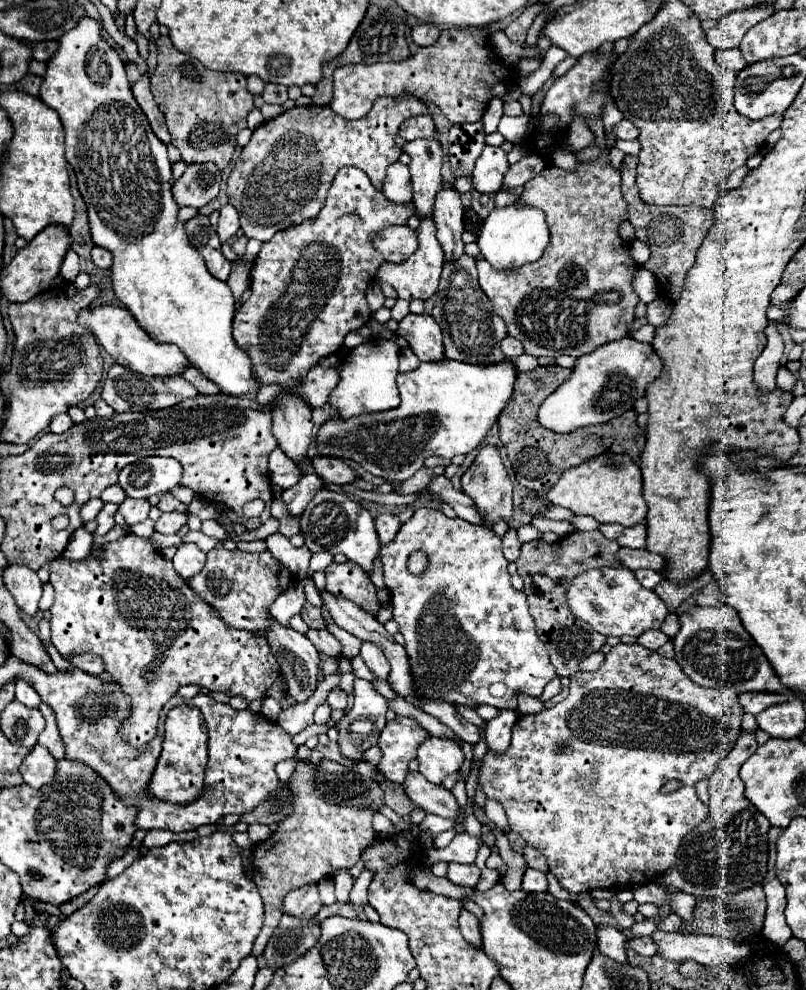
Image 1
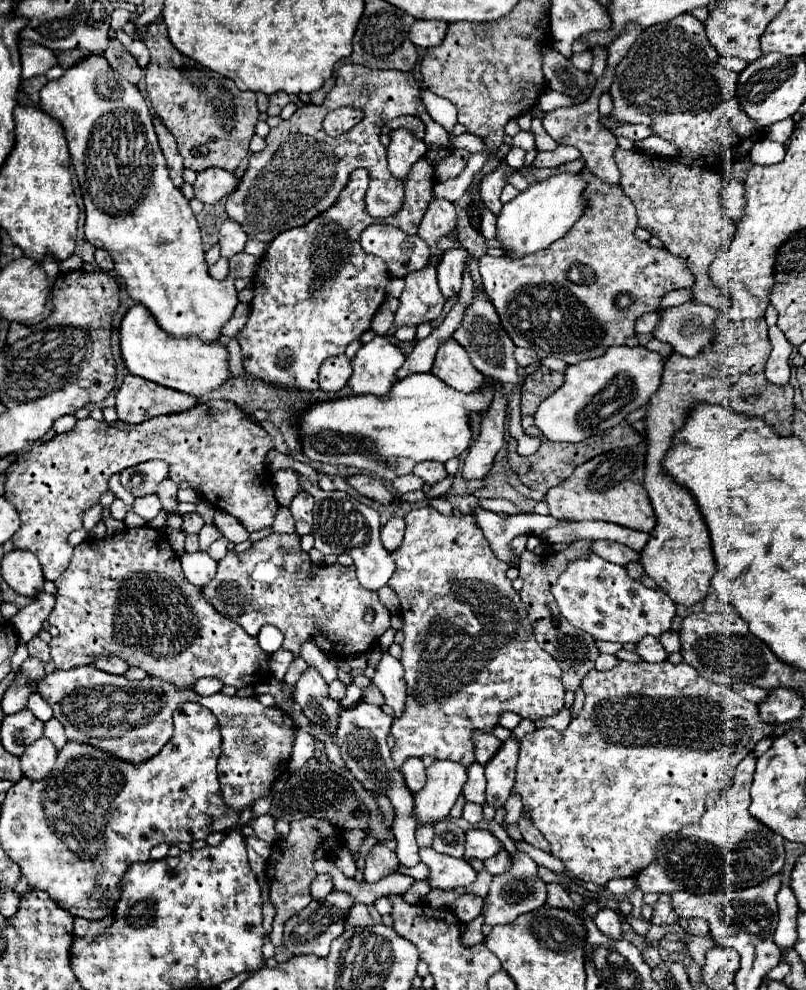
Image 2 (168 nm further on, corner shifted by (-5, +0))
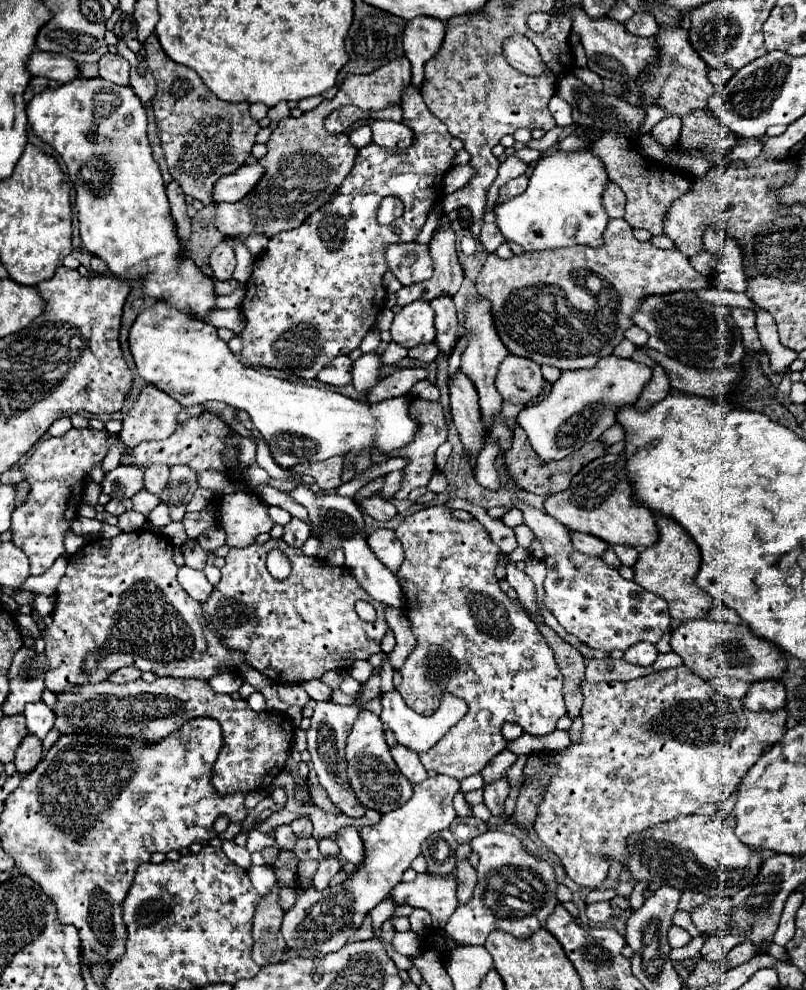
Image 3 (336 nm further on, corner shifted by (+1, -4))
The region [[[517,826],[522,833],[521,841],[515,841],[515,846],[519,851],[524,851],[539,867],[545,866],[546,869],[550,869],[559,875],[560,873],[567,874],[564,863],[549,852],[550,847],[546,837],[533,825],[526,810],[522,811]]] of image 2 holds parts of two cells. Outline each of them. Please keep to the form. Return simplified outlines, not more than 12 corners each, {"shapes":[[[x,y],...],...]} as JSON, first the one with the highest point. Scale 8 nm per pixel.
{"shapes":[[[522,811],[517,826],[521,840],[544,852],[550,851],[546,837]],[[524,840],[515,841],[539,867],[545,866],[559,875],[567,874],[564,863]]]}

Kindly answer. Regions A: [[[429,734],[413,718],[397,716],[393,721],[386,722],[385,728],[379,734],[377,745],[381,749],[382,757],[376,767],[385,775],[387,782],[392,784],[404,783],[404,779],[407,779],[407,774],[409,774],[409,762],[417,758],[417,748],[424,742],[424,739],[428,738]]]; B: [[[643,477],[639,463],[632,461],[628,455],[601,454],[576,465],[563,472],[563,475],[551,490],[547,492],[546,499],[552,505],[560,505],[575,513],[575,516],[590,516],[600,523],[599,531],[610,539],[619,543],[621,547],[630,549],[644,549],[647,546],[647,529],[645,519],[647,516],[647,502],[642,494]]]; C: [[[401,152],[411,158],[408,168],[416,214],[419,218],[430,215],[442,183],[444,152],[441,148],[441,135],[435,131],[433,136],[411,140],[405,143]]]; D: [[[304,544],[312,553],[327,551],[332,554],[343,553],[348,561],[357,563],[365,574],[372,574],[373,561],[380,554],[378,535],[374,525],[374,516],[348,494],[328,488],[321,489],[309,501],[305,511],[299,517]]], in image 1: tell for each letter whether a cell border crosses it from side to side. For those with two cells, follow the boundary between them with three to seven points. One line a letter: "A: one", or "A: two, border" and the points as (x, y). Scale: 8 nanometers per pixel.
A: one
B: two, border (644, 523), (639, 522), (630, 526), (618, 523), (600, 524)
C: one
D: one

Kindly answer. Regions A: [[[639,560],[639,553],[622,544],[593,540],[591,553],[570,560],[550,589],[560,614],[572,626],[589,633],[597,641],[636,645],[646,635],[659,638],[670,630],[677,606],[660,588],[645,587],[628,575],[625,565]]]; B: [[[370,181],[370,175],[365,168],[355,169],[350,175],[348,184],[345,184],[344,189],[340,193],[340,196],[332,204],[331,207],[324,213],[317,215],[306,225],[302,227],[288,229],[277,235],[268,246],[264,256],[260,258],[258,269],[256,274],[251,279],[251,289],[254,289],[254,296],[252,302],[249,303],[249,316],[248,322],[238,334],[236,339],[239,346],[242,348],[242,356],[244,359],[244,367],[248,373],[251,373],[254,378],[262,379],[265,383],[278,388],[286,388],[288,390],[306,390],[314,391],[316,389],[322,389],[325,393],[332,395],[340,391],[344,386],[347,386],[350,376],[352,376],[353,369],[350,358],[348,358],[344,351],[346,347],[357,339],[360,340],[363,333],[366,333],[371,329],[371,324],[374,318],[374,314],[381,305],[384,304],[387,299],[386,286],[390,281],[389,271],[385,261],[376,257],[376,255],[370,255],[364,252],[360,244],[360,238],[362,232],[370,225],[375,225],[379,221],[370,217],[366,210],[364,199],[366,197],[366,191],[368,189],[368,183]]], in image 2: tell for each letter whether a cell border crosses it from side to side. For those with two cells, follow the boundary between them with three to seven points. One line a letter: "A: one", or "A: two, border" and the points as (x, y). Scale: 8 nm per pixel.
A: two, border (591, 552), (593, 551), (609, 562), (624, 566)
B: two, border (343, 354), (328, 357), (318, 368), (319, 387)

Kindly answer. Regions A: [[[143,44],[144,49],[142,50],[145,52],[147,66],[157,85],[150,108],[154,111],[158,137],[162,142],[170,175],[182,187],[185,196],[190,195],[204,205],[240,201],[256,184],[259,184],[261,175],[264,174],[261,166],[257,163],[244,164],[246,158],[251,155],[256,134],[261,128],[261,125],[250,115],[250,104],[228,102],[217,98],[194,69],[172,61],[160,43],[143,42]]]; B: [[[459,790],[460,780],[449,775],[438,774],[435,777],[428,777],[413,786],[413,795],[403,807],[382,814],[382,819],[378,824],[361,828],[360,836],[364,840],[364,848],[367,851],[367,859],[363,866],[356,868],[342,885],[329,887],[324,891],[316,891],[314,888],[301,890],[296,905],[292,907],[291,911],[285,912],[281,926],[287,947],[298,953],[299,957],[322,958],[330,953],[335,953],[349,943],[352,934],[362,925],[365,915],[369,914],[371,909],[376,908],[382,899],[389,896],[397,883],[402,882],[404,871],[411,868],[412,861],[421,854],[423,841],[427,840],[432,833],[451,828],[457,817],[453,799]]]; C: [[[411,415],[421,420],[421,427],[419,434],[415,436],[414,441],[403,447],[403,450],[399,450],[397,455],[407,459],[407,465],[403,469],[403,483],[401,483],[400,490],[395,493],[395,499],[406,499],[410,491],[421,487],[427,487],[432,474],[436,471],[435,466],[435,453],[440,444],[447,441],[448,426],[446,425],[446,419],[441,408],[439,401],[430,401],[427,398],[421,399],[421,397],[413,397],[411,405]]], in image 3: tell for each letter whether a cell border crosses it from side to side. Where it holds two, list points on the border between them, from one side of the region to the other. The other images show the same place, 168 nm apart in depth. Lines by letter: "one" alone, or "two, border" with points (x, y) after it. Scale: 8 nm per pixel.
A: two, border (244, 164), (227, 174), (223, 174), (212, 185), (210, 197), (214, 203)
B: one
C: one

